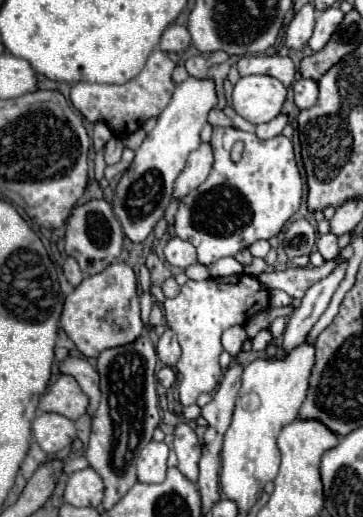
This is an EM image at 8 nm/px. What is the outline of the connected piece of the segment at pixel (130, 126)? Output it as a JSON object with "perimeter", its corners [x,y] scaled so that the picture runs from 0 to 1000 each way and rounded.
{"perimeter":[[[421,97],[399,132],[388,135],[388,143],[377,151],[366,151],[361,159],[333,162],[333,166],[218,159],[196,170],[190,193],[251,240],[289,232],[289,240],[306,248],[306,255],[322,267],[339,267],[339,263],[383,251],[394,244],[394,236],[405,236],[410,228],[433,228],[449,217],[449,205],[460,205],[460,197],[471,193],[471,182],[482,174],[482,159],[471,151],[482,128],[488,124],[455,101]]]}

